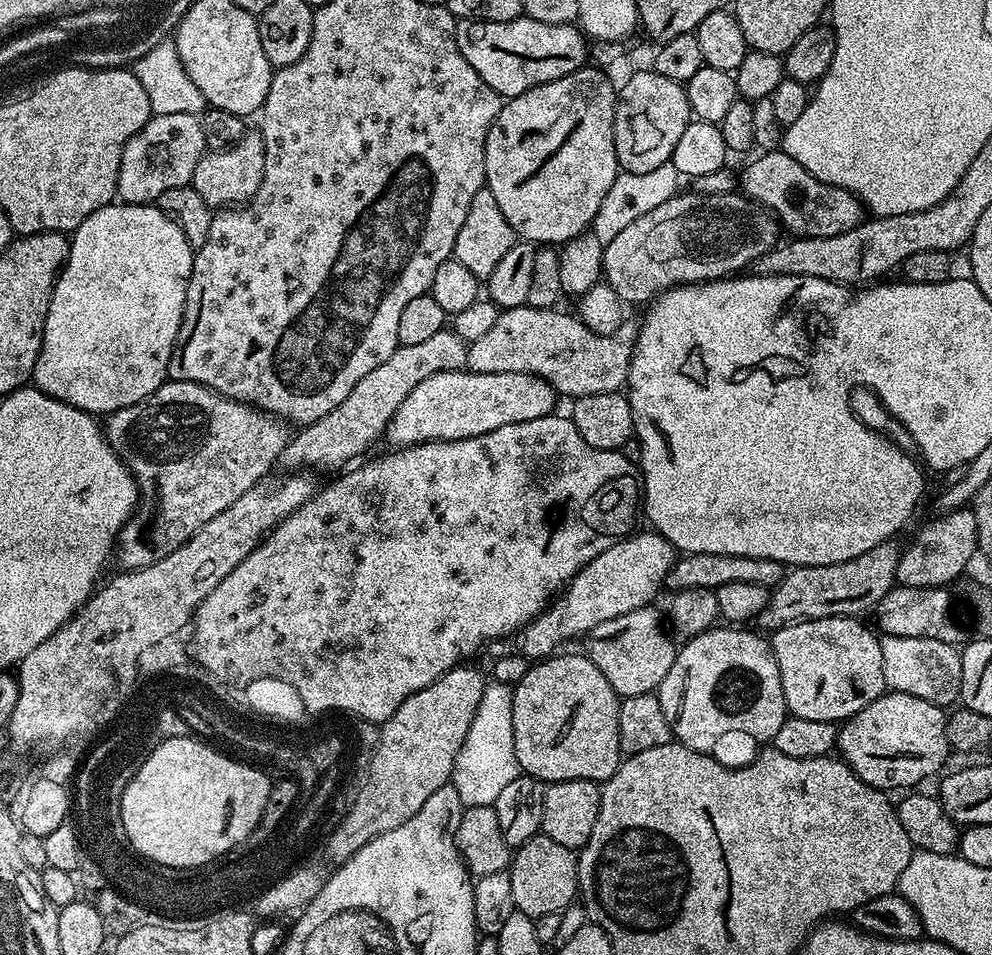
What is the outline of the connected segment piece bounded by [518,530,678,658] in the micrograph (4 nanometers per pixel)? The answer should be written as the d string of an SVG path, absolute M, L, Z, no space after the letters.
M655 530L647 531L629 534L614 546L610 546L610 550L602 550L602 554L598 554L598 558L591 560L573 580L569 580L563 591L549 603L548 607L520 629L518 633L519 651L529 658L547 658L557 650L563 649L560 647L567 640L572 640L575 636L587 637L588 633L594 630L594 626L598 626L610 618L630 614L630 610L649 607L653 603L652 599L659 594L660 587L662 589L665 587L668 572L671 570L673 562L678 559L678 553L672 543L659 536Z

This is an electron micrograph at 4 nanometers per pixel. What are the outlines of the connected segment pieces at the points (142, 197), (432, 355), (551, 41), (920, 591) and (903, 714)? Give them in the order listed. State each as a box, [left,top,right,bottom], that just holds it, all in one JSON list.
[[117,115,205,204],[279,326,468,470],[456,15,589,98],[874,586,966,646],[838,690,950,790]]

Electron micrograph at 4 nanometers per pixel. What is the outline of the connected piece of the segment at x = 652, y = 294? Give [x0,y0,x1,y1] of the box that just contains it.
[602,190,782,305]

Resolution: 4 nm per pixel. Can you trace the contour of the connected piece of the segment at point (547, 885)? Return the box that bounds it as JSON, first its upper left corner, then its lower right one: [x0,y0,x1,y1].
[507,834,578,918]

